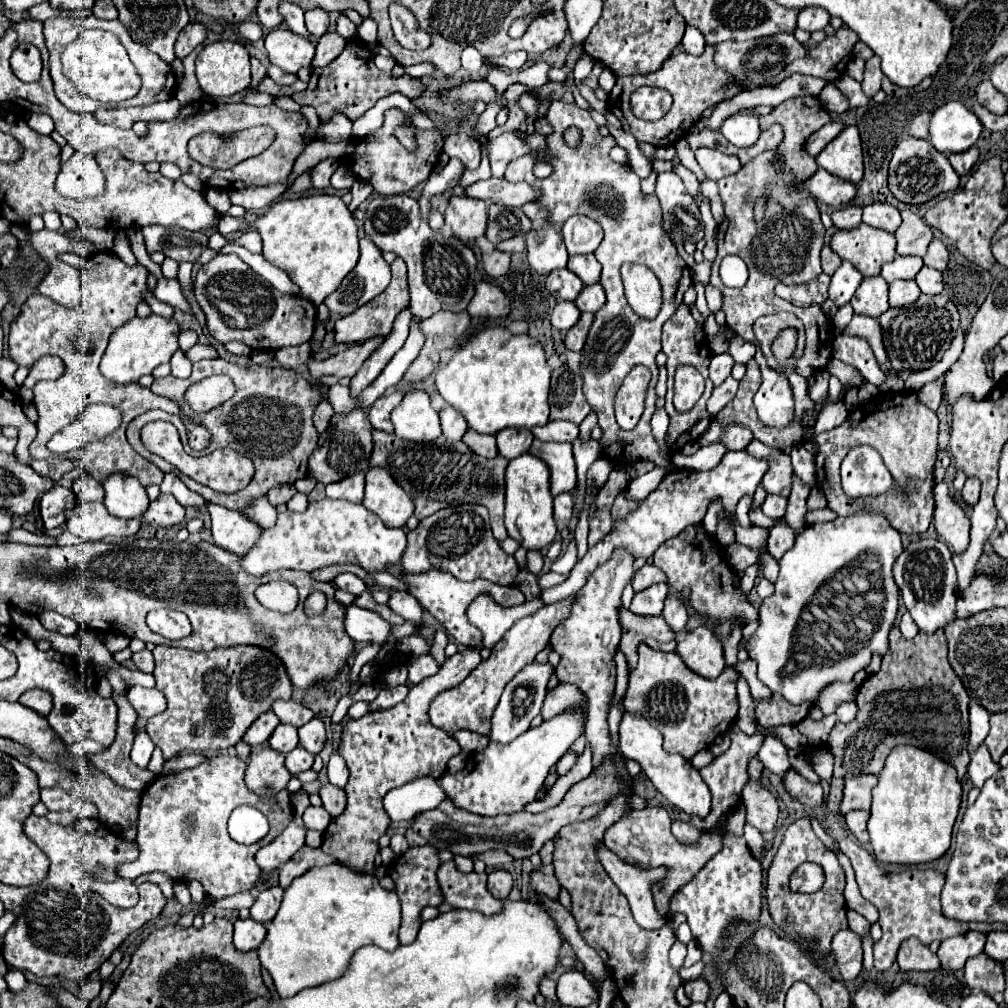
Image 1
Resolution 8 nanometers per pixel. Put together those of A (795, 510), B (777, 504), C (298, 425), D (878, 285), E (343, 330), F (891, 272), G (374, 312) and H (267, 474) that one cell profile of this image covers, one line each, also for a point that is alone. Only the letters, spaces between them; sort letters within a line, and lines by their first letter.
A
B
C H
D
E G
F

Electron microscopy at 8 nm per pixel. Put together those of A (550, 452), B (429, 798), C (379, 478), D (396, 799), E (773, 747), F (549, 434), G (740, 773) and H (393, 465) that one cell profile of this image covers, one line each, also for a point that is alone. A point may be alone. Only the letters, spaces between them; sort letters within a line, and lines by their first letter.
A
B D
C
E
F
G
H

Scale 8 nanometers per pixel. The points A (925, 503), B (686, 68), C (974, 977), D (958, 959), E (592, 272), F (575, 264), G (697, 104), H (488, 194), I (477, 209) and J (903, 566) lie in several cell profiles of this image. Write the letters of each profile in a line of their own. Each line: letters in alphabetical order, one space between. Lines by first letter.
A
B G
C
D
E F
H
I
J

